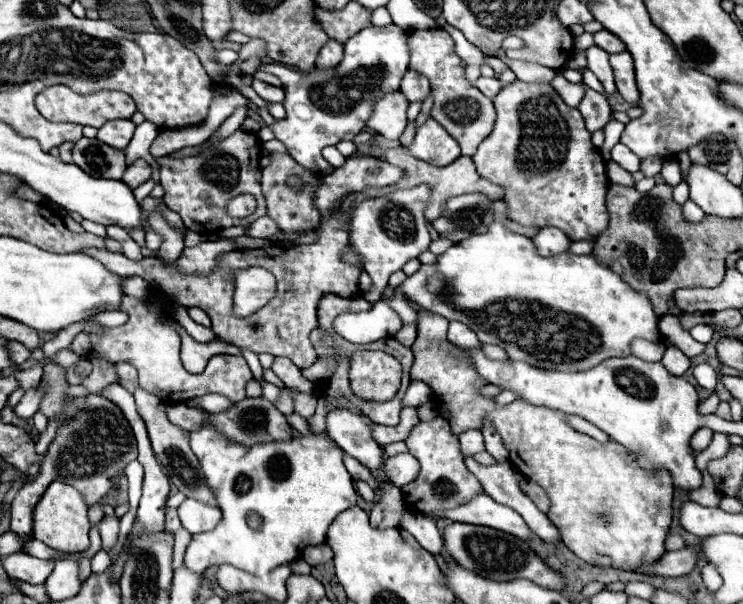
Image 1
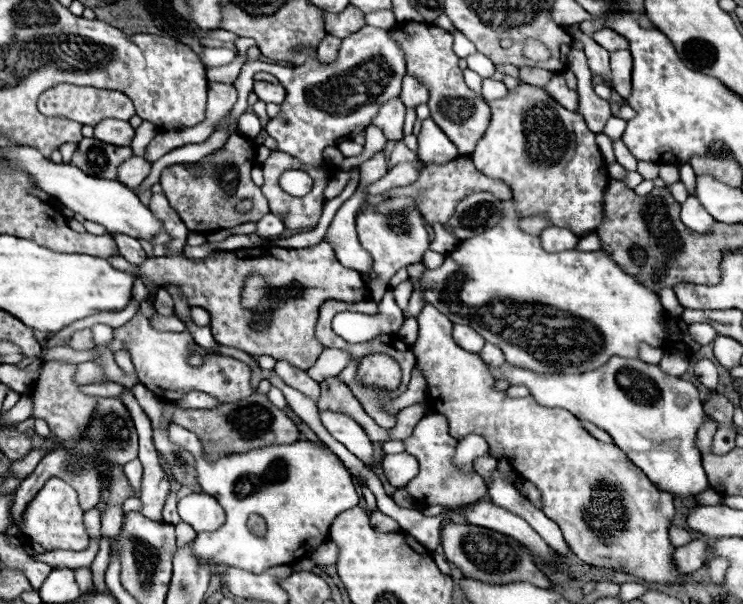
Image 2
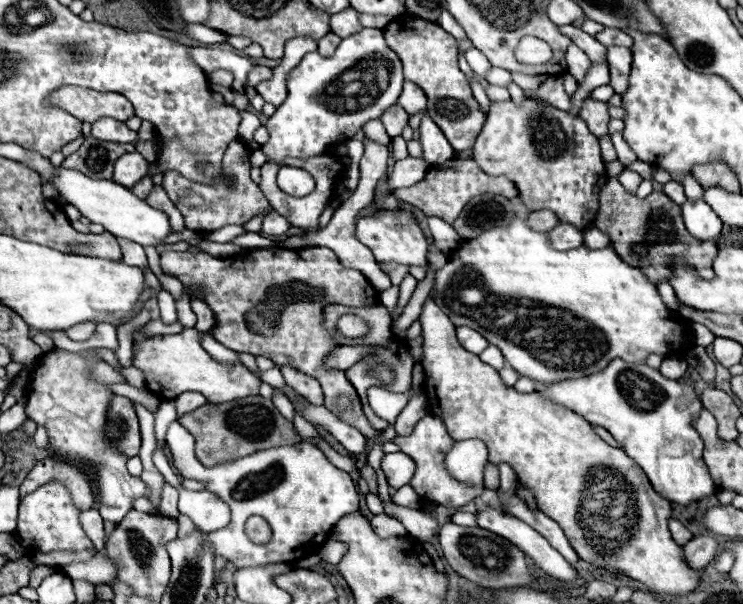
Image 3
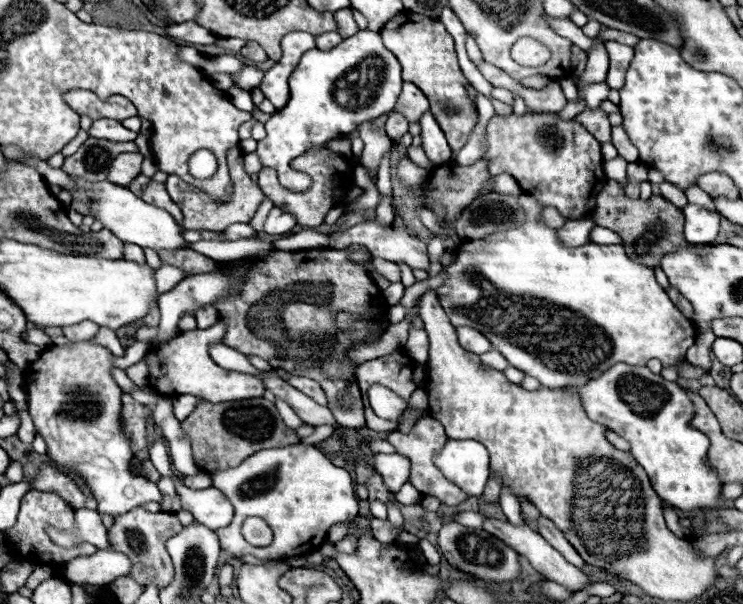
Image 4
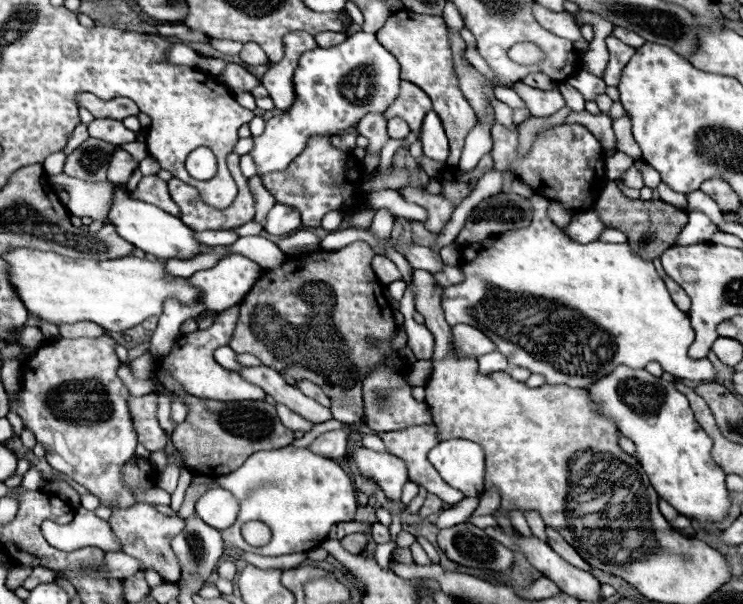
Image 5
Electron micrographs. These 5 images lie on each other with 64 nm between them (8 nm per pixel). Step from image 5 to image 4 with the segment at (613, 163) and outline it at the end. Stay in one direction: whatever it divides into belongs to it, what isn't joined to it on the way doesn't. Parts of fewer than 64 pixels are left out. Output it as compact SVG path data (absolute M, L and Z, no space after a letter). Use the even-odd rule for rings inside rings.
M616 156L616 158L608 160L608 162L604 162L604 166L606 166L606 176L612 178L612 180L618 180L622 184L622 180L626 178L626 166L628 166L628 162L624 162L624 158Z

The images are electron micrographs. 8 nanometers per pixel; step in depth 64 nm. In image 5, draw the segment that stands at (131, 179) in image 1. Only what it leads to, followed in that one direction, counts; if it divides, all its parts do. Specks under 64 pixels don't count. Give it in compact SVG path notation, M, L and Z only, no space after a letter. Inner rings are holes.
M116 148L108 162L108 180L112 184L126 184L126 180L130 178L130 174L134 172L136 166L138 166L138 162L126 150Z

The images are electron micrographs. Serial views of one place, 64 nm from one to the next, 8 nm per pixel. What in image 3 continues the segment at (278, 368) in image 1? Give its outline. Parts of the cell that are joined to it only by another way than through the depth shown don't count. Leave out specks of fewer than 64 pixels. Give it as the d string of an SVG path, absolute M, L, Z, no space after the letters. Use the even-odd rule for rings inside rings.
M280 366L280 372L286 380L286 384L290 388L294 388L298 394L302 394L304 398L308 398L312 404L324 404L324 394L322 394L322 388L318 384L318 380L290 368L290 366Z

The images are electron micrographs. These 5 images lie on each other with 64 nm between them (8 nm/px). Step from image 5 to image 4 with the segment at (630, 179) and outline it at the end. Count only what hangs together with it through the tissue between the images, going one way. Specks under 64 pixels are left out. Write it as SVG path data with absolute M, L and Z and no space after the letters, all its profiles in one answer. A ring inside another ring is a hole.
M632 162L628 164L627 175L633 183L641 184L647 180L649 166L642 162Z

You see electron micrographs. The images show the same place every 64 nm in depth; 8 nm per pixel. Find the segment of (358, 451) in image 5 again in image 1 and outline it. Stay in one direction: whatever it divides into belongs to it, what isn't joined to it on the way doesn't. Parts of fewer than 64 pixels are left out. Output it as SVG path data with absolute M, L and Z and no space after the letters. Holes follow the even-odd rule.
M408 452L386 458L382 468L384 468L384 474L386 474L388 482L392 482L398 488L406 486L408 482L412 482L412 478L416 478L416 474L420 472L420 464Z

